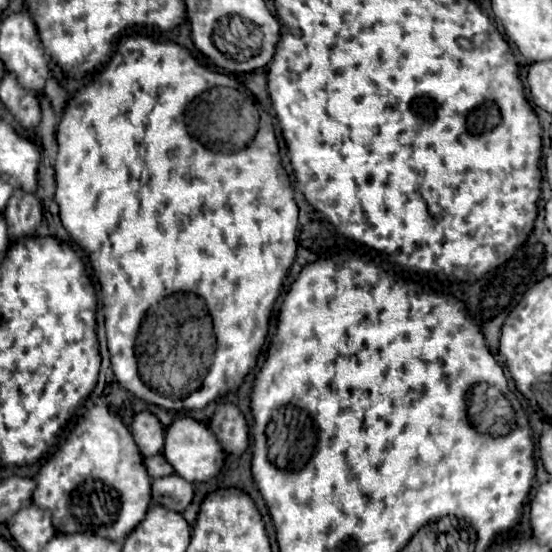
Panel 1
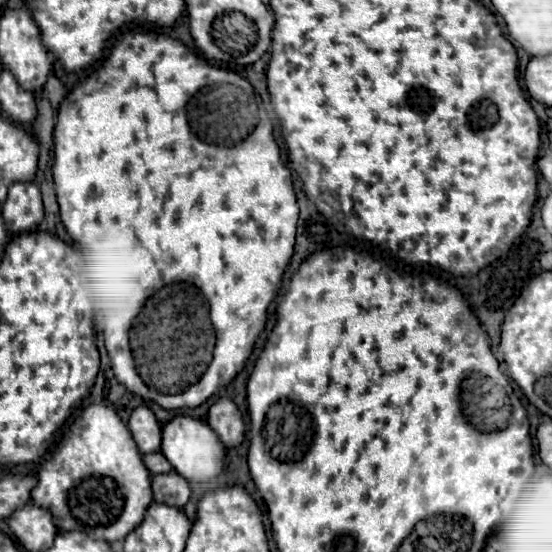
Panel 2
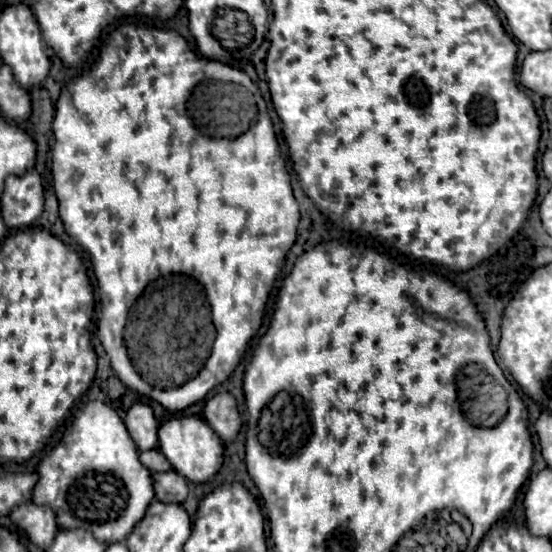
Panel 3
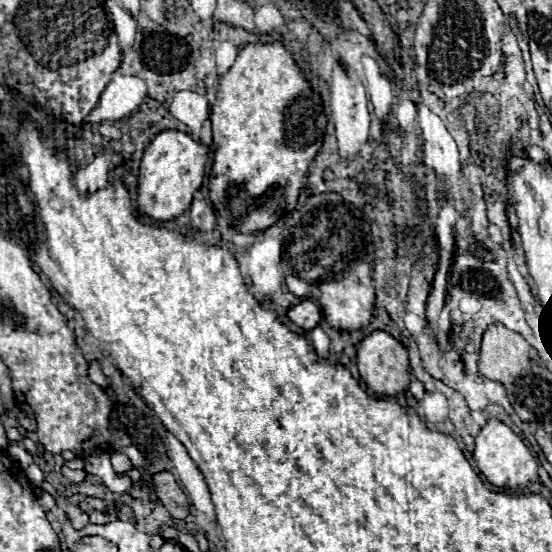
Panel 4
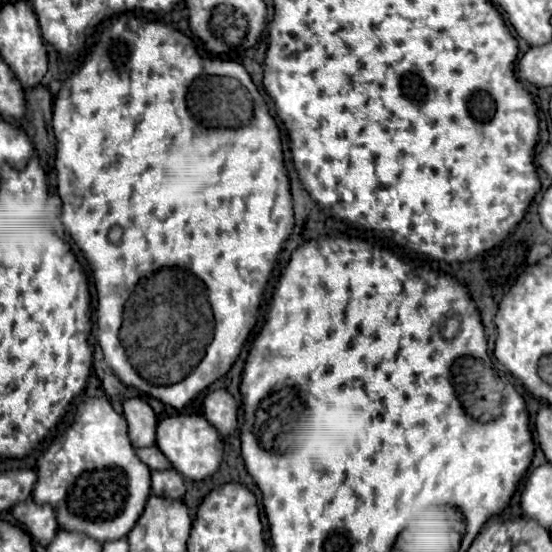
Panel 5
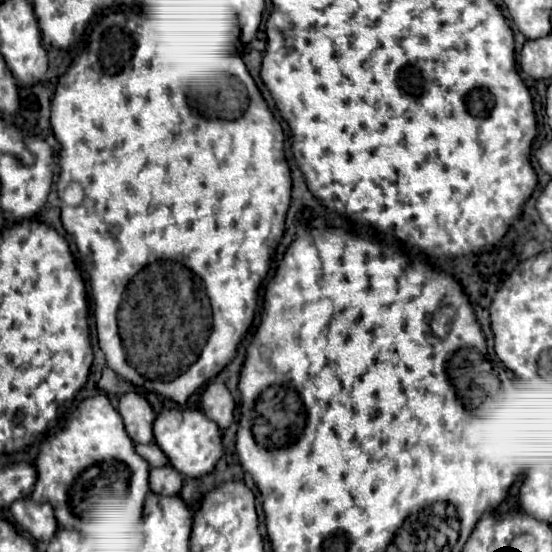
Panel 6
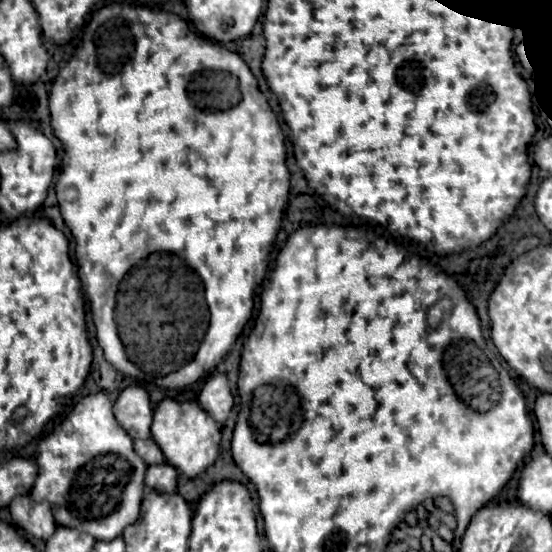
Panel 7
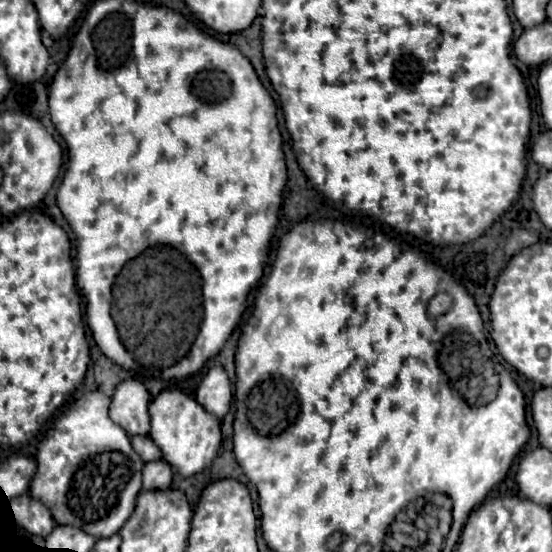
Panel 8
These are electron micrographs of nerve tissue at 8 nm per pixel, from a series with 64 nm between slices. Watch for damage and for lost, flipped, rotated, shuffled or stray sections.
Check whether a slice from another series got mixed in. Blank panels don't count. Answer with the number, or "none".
4

